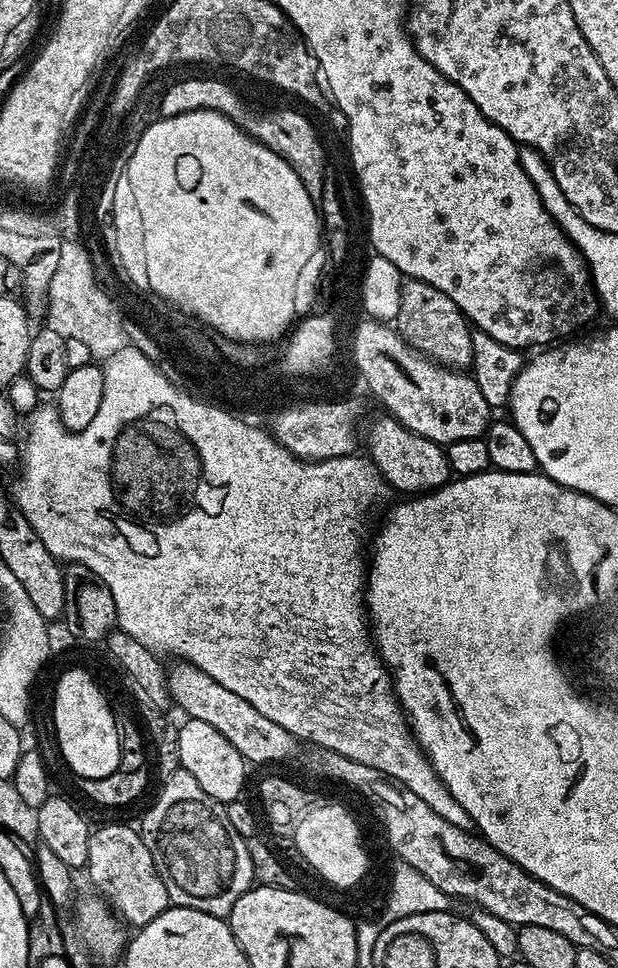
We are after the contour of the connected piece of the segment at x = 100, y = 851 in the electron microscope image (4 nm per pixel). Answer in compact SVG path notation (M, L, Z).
M107 822L93 831L87 872L96 887L93 889L111 904L112 911L125 925L133 924L133 929L139 930L145 924L154 922L154 918L170 906L168 891L154 866L154 858L133 825Z

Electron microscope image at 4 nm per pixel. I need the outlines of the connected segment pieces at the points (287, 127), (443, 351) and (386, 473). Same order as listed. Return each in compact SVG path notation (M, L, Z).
M216 78L216 80L176 80L160 96L159 115L161 117L176 116L180 112L193 112L199 108L210 108L224 116L234 112L240 117L247 118L248 135L258 134L267 148L277 152L284 160L288 160L290 166L298 174L298 178L302 178L302 186L306 186L310 198L317 201L317 193L320 193L320 148L317 147L316 140L313 140L312 128L308 126L308 123L304 123L300 116L289 112L279 112L276 115L258 118L251 114L245 104L240 104L240 100L237 100L220 78Z
M405 279L394 327L411 348L416 348L423 356L432 357L446 368L464 370L472 363L473 329L468 319L454 302L450 302L450 298L446 298L446 294L442 294L442 290L434 290L430 282Z
M391 418L376 420L372 424L372 433L368 436L366 455L385 478L389 489L396 488L400 494L423 494L435 492L449 480L454 473L448 461L447 451L430 438L414 434L406 426Z

